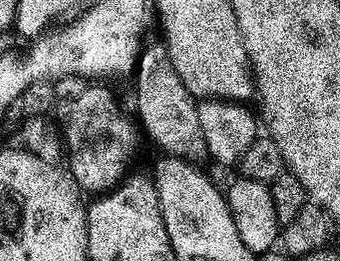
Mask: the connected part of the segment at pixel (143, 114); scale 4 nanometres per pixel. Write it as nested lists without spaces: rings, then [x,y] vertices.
[[[147,43],[138,53],[138,62],[132,73],[134,104],[138,107],[138,120],[150,140],[161,151],[181,160],[202,162],[207,159],[204,134],[200,131],[200,114],[195,97],[180,82],[180,74],[172,70],[165,43]]]

